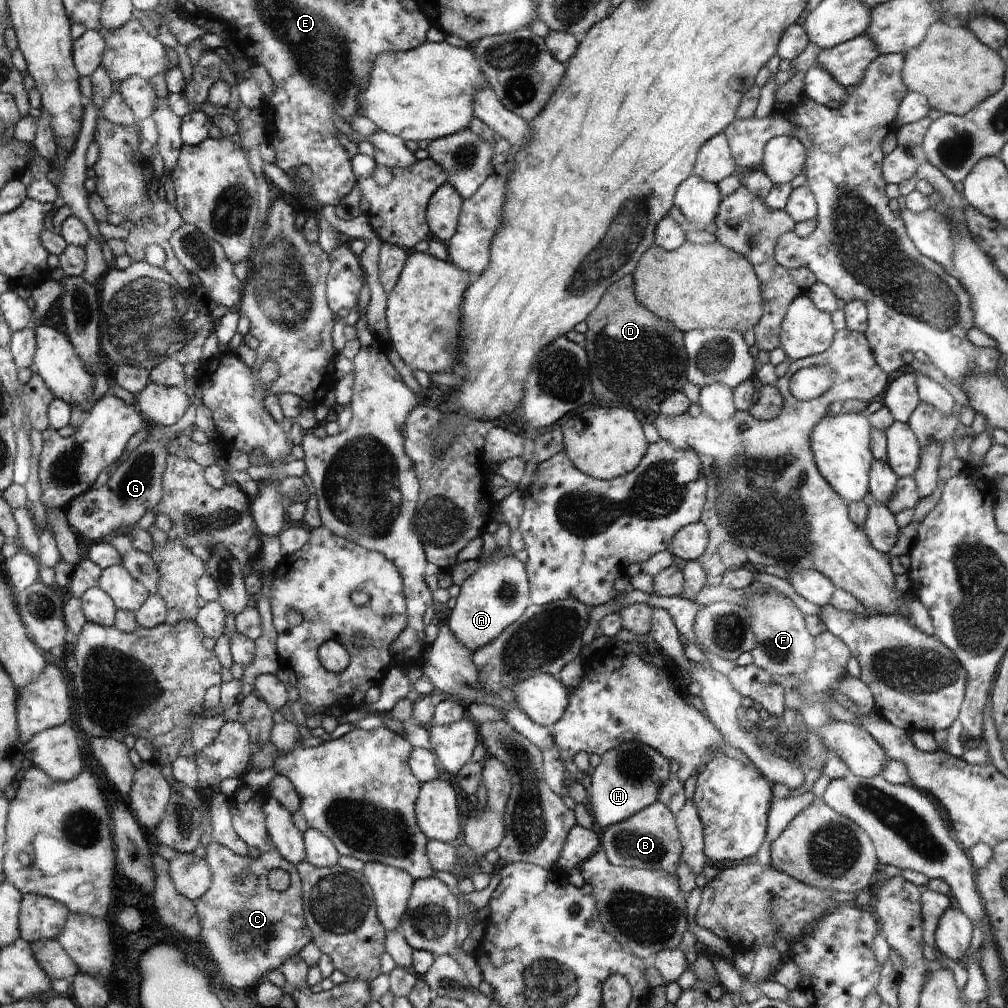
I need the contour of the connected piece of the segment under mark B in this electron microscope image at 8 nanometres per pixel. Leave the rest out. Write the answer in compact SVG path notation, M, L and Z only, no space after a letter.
M660 801L638 811L630 819L599 830L602 848L614 866L643 868L675 873L682 852L681 834L672 812Z

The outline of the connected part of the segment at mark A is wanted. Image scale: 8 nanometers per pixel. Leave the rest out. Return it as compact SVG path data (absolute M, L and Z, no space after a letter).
M496 554L478 556L481 566L462 584L456 605L447 618L452 634L472 654L492 643L505 628L516 622L528 610L528 579L524 563L513 554L502 557Z

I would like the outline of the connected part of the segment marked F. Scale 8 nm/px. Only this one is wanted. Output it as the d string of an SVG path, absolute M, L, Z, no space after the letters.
M768 588L754 598L754 632L757 646L751 652L753 663L770 676L802 676L816 654L816 641L809 632L805 615L784 593Z

